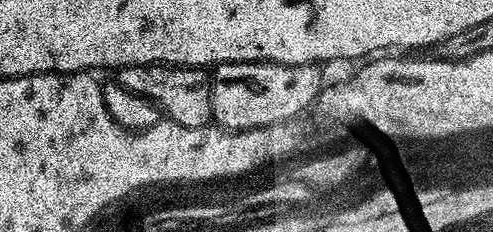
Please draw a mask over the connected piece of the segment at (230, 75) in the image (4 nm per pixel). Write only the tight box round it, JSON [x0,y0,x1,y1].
[210,60,324,132]

